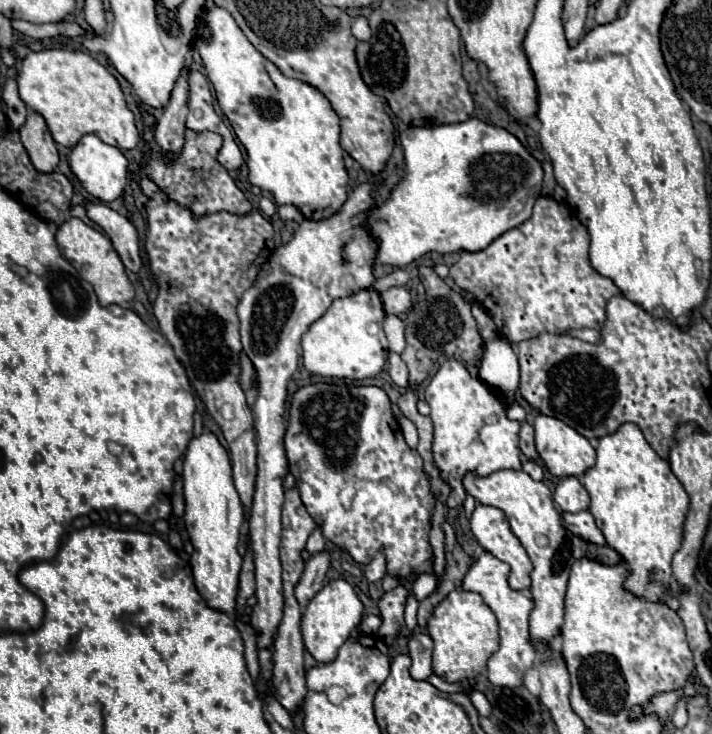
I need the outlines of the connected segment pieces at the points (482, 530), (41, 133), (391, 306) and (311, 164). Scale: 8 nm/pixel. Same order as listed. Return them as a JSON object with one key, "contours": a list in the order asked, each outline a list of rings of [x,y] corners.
{"contours":[[[[477,504],[469,522],[471,522],[471,532],[475,534],[479,544],[495,558],[511,566],[509,586],[513,590],[527,592],[531,586],[529,574],[533,566],[519,538],[511,532],[507,516],[499,508]]],[[[31,112],[27,116],[27,122],[21,126],[19,134],[21,134],[21,142],[27,148],[35,170],[43,174],[55,172],[59,166],[59,150],[47,130],[43,116],[37,112]]],[[[395,286],[395,288],[385,290],[381,294],[381,302],[383,302],[385,314],[403,316],[411,308],[411,296],[403,286]]],[[[205,6],[199,18],[199,24],[211,30],[211,38],[195,40],[195,48],[203,60],[207,70],[207,78],[211,80],[217,102],[231,122],[239,142],[247,150],[247,180],[261,190],[273,194],[275,202],[295,204],[301,214],[309,220],[325,220],[337,214],[347,200],[347,172],[343,166],[343,148],[339,144],[339,116],[327,102],[327,98],[311,84],[299,82],[295,78],[287,78],[273,62],[269,62],[241,32],[235,24],[233,16],[219,6]]]]}

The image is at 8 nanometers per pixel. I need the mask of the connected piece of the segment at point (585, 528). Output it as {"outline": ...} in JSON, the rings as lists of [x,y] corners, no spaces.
{"outline":[[[561,512],[561,518],[563,518],[563,526],[569,530],[569,532],[573,532],[575,536],[579,536],[579,538],[583,538],[583,540],[587,540],[587,542],[593,542],[593,544],[599,544],[599,546],[603,546],[605,544],[605,538],[603,538],[603,534],[601,534],[601,530],[595,526],[595,520],[593,520],[593,516],[591,516],[591,512],[575,512],[575,514],[571,514],[571,512]]]}

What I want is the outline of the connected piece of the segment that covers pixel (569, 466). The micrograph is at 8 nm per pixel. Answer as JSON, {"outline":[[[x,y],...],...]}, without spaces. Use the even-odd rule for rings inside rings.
{"outline":[[[539,414],[535,418],[535,444],[541,460],[549,468],[549,472],[557,478],[565,478],[575,474],[577,478],[583,476],[591,466],[595,466],[595,448],[589,444],[589,440],[581,434],[577,434],[573,428],[563,424],[557,418],[549,418]]]}

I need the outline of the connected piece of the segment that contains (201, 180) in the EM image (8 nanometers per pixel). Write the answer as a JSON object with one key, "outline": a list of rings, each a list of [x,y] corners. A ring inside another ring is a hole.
{"outline":[[[145,128],[145,140],[149,140],[151,150],[149,150],[149,164],[147,164],[147,174],[151,176],[151,180],[177,204],[189,206],[193,210],[195,216],[207,214],[207,212],[219,212],[219,210],[227,210],[233,214],[247,214],[251,210],[249,200],[243,196],[243,192],[237,188],[237,184],[233,182],[233,178],[227,174],[227,170],[215,160],[217,150],[221,148],[221,136],[213,134],[213,132],[205,132],[205,134],[195,134],[191,130],[185,132],[185,146],[181,156],[177,158],[177,162],[167,164],[165,154],[161,154],[161,150],[155,146],[153,142],[153,134],[151,130]]]}

